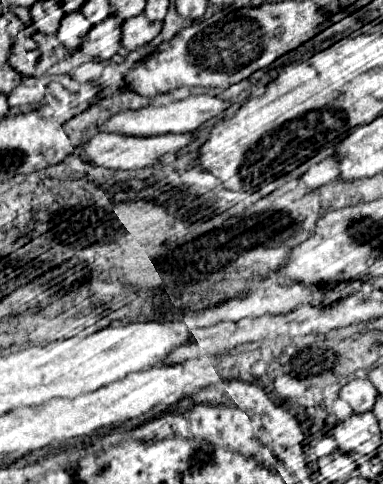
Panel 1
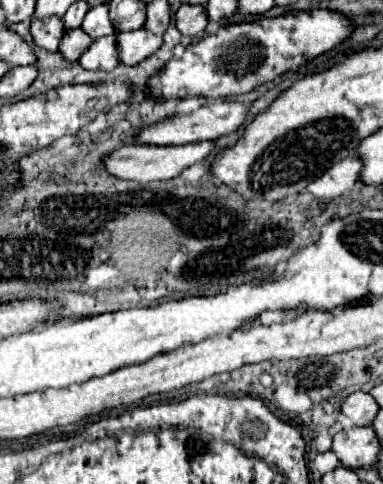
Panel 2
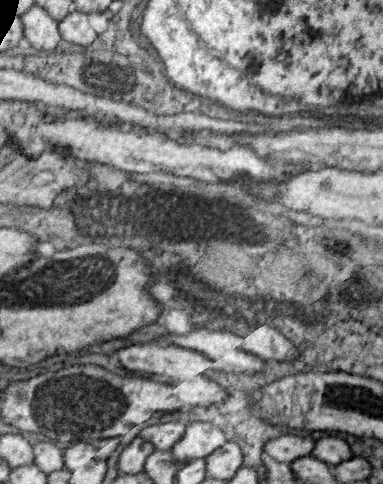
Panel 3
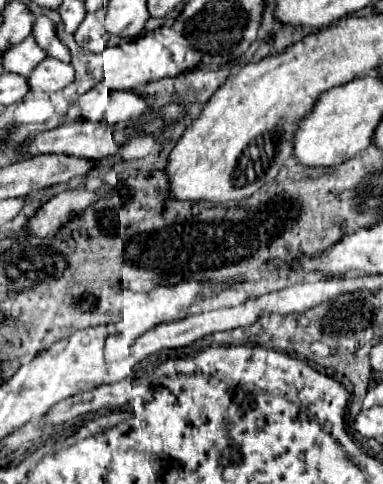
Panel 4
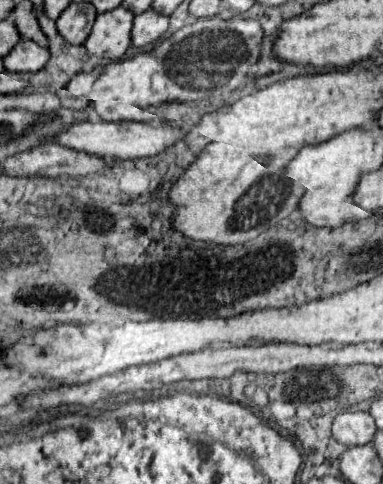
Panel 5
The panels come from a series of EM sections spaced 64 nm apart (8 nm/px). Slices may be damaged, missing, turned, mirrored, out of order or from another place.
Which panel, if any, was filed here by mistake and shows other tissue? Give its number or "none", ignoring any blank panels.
none

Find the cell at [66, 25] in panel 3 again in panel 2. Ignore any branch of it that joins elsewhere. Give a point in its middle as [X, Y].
[359, 409]

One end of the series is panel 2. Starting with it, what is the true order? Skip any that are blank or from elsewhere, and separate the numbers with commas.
2, 1, 3, 5, 4

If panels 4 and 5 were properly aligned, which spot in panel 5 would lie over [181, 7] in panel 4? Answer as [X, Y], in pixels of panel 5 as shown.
[171, 38]

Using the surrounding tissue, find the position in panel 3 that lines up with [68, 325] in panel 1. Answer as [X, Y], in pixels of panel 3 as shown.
[328, 233]

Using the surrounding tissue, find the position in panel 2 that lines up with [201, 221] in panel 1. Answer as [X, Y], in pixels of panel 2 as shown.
[208, 234]

